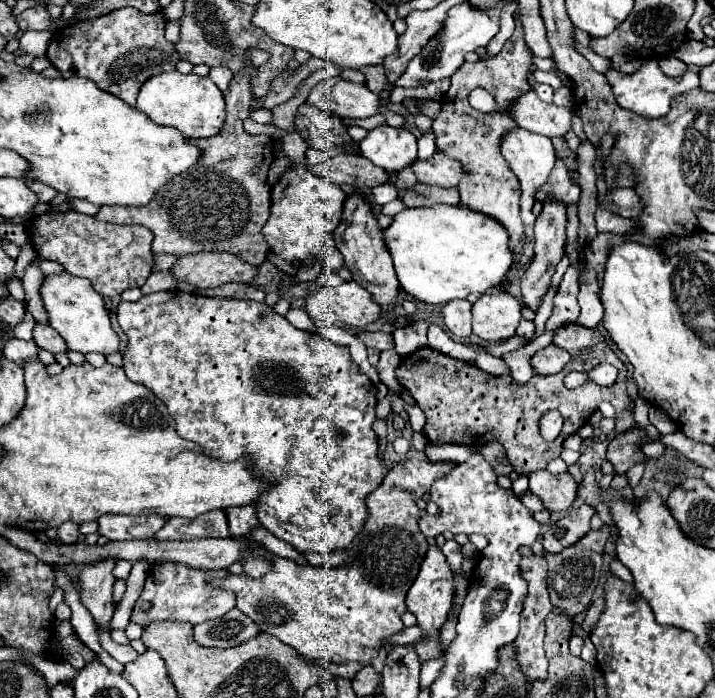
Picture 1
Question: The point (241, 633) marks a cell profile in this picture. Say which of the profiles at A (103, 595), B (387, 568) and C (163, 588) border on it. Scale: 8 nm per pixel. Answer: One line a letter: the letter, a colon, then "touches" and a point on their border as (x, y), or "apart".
A: apart
B: touches (249, 617)
C: touches (215, 618)

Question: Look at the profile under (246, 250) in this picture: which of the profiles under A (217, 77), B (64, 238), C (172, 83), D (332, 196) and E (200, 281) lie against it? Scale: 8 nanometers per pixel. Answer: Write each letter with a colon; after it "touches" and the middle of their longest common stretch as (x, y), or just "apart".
A: touches (229, 82)
B: touches (131, 224)
C: touches (222, 125)
D: touches (266, 221)
E: touches (221, 251)

